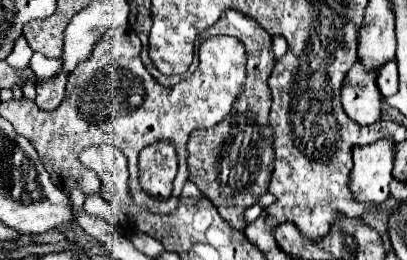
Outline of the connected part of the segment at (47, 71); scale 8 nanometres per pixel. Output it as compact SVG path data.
M34 52L29 67L39 80L43 80L43 78L51 78L55 74L55 70L61 68L61 60L47 58L47 56L41 56L39 52Z

